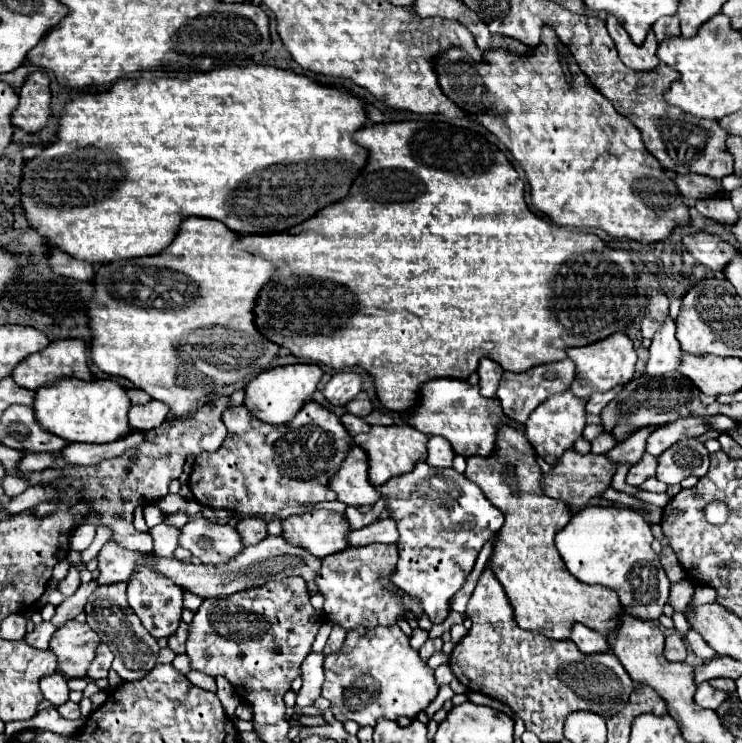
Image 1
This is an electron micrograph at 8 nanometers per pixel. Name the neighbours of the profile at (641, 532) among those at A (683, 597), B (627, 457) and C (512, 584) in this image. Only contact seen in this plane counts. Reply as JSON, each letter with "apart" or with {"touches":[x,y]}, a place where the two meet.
{"A":{"touches":[669,593]},"B":"apart","C":{"touches":[573,574]}}

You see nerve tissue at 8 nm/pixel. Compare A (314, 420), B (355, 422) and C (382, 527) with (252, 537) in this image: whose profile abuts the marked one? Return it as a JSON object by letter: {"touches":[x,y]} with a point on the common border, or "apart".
{"A":{"touches":[256,515]},"B":"apart","C":"apart"}

